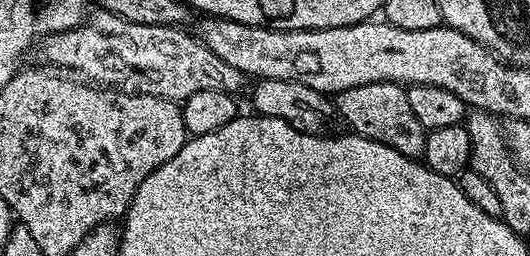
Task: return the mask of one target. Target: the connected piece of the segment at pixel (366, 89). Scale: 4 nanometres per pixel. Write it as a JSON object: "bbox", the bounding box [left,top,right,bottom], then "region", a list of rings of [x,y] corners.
{"bbox":[334,81,428,159],"region":[[[394,81],[366,83],[362,87],[350,87],[346,91],[335,94],[334,104],[341,122],[349,125],[351,132],[358,137],[368,137],[371,141],[382,143],[386,147],[394,147],[402,155],[413,159],[419,158],[426,147],[428,133],[418,123],[413,108],[410,107],[408,90]]]}

